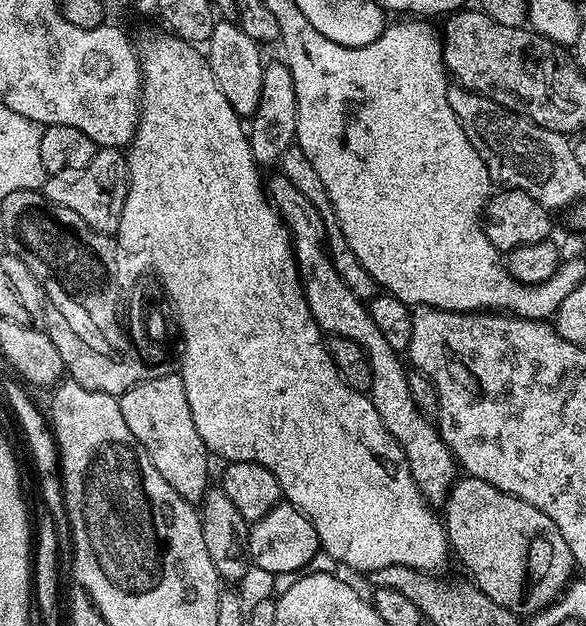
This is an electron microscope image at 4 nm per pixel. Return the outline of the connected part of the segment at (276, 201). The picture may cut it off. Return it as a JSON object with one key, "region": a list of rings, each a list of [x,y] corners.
{"region":[[[275,174],[268,180],[268,195],[270,203],[280,214],[290,232],[290,247],[294,250],[294,261],[298,267],[298,277],[302,283],[302,293],[308,302],[308,310],[312,310],[312,318],[317,322],[323,333],[330,336],[348,338],[365,348],[366,357],[372,366],[372,386],[369,390],[372,406],[376,406],[376,414],[380,414],[380,422],[402,445],[408,466],[412,470],[412,478],[420,490],[420,494],[431,506],[442,506],[446,503],[446,496],[456,479],[456,461],[448,450],[448,446],[438,433],[435,421],[419,412],[416,402],[412,402],[412,390],[408,386],[407,365],[403,357],[384,339],[376,322],[372,322],[369,307],[336,274],[336,266],[332,262],[326,246],[326,231],[324,218],[320,218],[320,210],[288,182],[288,178]]]}

